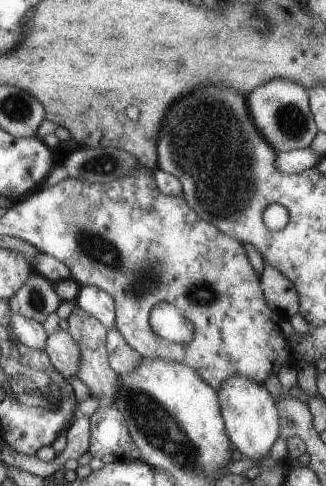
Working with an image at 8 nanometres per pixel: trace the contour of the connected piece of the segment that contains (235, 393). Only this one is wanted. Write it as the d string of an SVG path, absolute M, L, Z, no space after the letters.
M230 376L222 382L217 392L224 427L235 451L256 464L261 458L270 456L270 448L280 436L280 420L275 398L261 384L246 376Z

